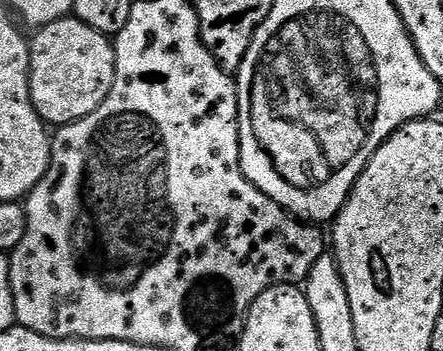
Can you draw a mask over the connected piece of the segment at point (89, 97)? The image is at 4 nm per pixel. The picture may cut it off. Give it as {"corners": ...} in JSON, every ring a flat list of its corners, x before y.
{"corners":[[73,17,52,21,37,28,33,35,29,40,30,100,43,123,75,123,100,109,114,80,114,45,111,36]]}

